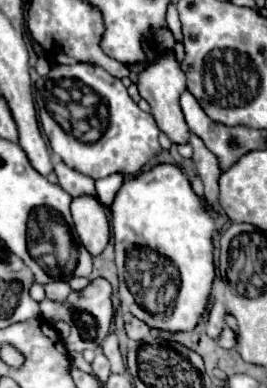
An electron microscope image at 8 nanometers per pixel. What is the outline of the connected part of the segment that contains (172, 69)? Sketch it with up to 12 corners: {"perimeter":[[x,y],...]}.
{"perimeter":[[174,53],[160,55],[138,77],[158,129],[188,143],[178,97],[186,75]]}

